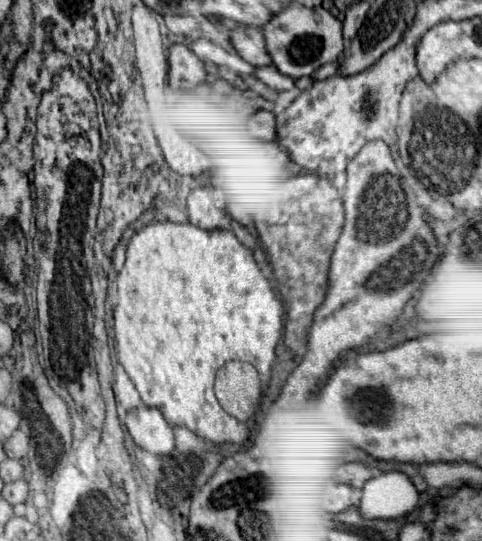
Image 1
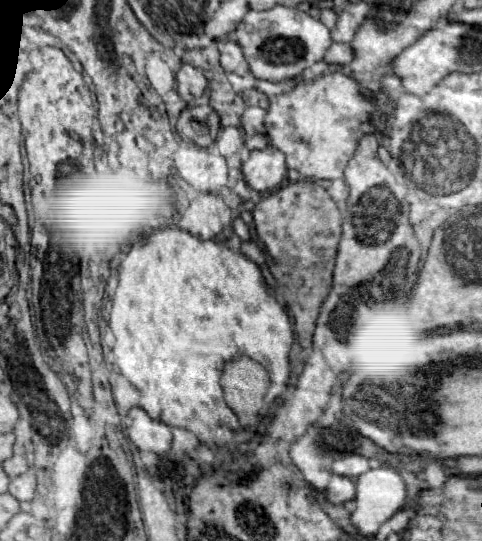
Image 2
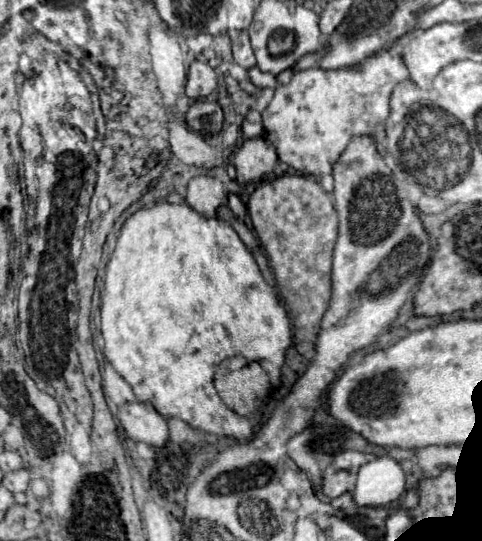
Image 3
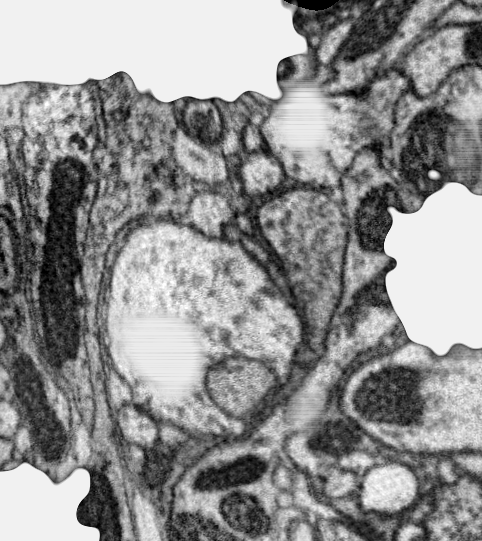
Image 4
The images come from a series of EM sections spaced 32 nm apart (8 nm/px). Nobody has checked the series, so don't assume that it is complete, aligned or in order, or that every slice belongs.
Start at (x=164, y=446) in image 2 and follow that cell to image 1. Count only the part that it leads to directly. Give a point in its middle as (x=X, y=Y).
(x=152, y=432)

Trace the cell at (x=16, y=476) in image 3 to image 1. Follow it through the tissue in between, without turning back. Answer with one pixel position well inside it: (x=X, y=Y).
(x=17, y=492)

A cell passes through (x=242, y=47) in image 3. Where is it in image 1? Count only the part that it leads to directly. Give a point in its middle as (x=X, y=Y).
(x=250, y=42)

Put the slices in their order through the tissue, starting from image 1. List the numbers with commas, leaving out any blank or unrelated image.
1, 3, 4, 2

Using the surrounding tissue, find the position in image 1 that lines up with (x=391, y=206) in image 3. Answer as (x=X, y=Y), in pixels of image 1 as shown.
(x=398, y=210)

